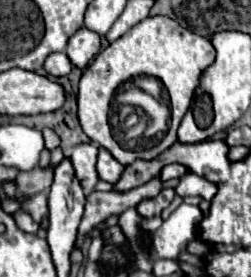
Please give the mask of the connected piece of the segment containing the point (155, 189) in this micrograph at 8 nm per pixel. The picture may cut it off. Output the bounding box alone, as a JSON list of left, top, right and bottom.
[74,178,162,248]

